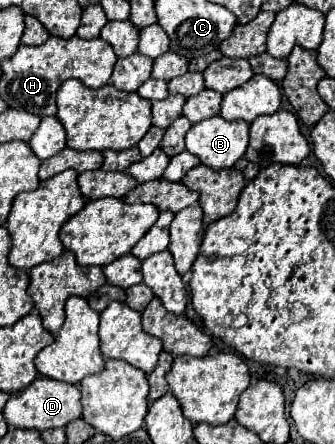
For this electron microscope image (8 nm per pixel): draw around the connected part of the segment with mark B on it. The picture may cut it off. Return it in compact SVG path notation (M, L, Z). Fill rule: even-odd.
M215 115L195 123L187 135L187 151L211 169L233 167L245 155L249 141L249 125L245 121L225 121Z

